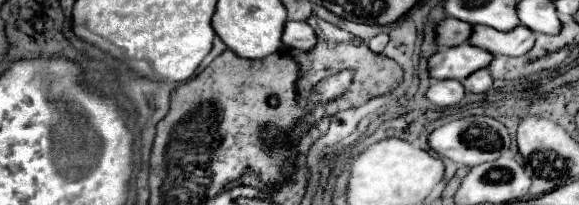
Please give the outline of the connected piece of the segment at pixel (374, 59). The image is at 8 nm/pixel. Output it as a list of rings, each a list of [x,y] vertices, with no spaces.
[[[308,17],[306,23],[314,29],[314,33],[316,33],[316,37],[318,37],[318,43],[316,43],[314,49],[308,51],[308,53],[306,53],[306,51],[300,51],[300,49],[292,49],[292,51],[290,51],[290,55],[294,57],[294,61],[296,61],[296,65],[298,65],[296,103],[298,103],[300,107],[306,107],[306,105],[308,105],[308,93],[310,93],[310,89],[312,89],[320,79],[330,77],[332,73],[338,73],[338,71],[342,71],[342,69],[352,69],[352,71],[356,71],[354,81],[352,81],[350,89],[348,89],[344,95],[340,95],[336,101],[318,105],[314,111],[310,111],[310,117],[314,117],[314,121],[318,121],[316,117],[332,117],[332,115],[336,115],[336,113],[340,113],[340,111],[344,111],[344,109],[360,107],[360,105],[368,103],[368,101],[374,99],[374,97],[380,97],[380,95],[390,93],[392,89],[396,89],[396,87],[402,83],[402,67],[400,67],[396,61],[392,61],[392,59],[388,59],[388,57],[384,57],[384,55],[372,53],[362,39],[358,39],[358,37],[354,37],[354,35],[350,35],[350,33],[346,33],[346,31],[342,31],[342,29],[326,23],[326,21],[318,21],[318,17]]]

